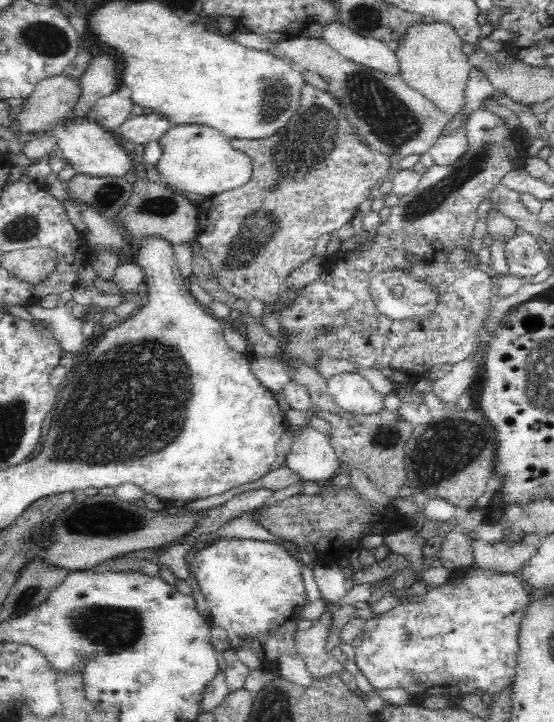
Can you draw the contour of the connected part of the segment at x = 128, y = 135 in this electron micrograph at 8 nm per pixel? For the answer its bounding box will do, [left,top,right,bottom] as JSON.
[113,112,171,146]

